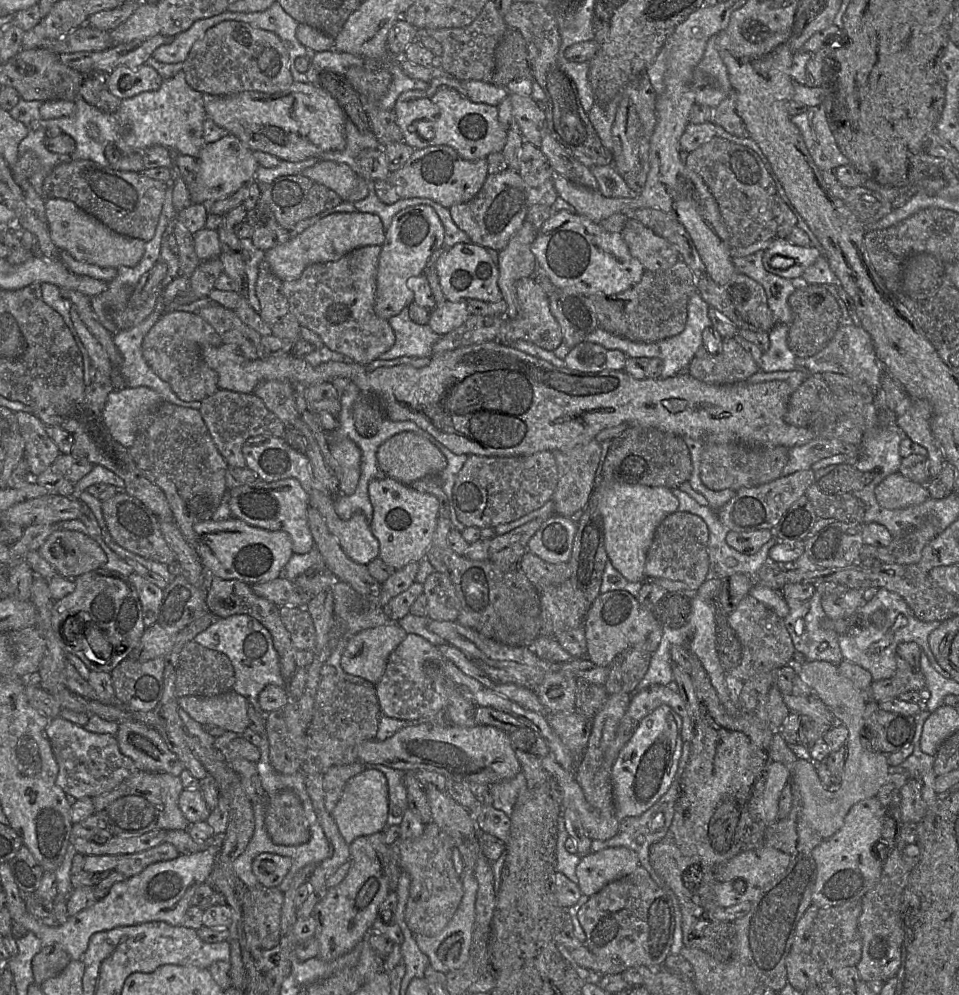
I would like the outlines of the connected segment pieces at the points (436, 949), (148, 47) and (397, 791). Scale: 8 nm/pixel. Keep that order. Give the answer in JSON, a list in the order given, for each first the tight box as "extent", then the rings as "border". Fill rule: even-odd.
[{"extent":[414,865,478,974],"border":[[[463,865],[463,874],[460,877],[463,897],[448,925],[438,935],[433,937],[419,934],[414,935],[419,949],[428,957],[429,964],[435,970],[444,974],[463,967],[467,962],[472,941],[473,925],[476,918],[478,883],[474,877],[474,871],[465,871]]]},{"extent":[61,35,175,74],"border":[[[156,35],[126,44],[113,45],[104,51],[61,54],[61,62],[82,73],[101,71],[110,74],[119,66],[137,68],[144,65],[160,46],[173,42],[175,36]]]},{"extent":[365,764,408,825],"border":[[[365,764],[366,769],[373,769],[384,774],[388,790],[388,814],[386,825],[399,825],[403,813],[408,808],[407,791],[403,784],[404,771],[395,770],[381,764]]]}]

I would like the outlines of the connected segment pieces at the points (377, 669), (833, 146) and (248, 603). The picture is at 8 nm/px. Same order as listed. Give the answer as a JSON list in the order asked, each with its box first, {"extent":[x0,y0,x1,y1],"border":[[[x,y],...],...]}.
[{"extent":[342,622,406,684],"border":[[[397,622],[358,632],[348,640],[342,653],[342,670],[376,684],[385,671],[390,654],[406,635]]]},{"extent":[791,105,849,171],"border":[[[823,105],[808,107],[804,113],[791,117],[791,121],[799,129],[820,171],[849,165],[849,160],[840,151],[829,128]]]},{"extent":[206,576,298,681],"border":[[[213,576],[206,597],[207,611],[219,619],[228,618],[234,615],[248,615],[258,620],[271,634],[274,649],[279,658],[279,666],[282,677],[289,681],[298,669],[295,663],[295,650],[291,637],[285,628],[279,610],[280,607],[271,601],[256,595],[251,585],[240,580],[223,580]]]}]

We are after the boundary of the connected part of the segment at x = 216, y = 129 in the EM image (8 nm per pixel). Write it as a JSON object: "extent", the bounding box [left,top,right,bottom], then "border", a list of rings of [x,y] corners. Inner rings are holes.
{"extent":[10,70,229,172],"border":[[[181,70],[173,77],[163,79],[158,90],[142,92],[132,98],[122,100],[115,114],[102,112],[78,97],[75,101],[76,111],[71,116],[43,120],[39,113],[43,102],[24,101],[21,98],[10,111],[10,115],[14,120],[26,126],[28,135],[38,130],[33,129],[33,122],[36,122],[43,134],[48,129],[60,128],[64,134],[71,136],[76,142],[76,149],[71,154],[71,160],[92,160],[101,166],[108,166],[105,148],[107,145],[114,145],[124,151],[125,156],[111,168],[140,172],[145,170],[142,152],[151,146],[161,145],[173,148],[179,154],[199,157],[203,148],[203,137],[206,144],[211,144],[229,134],[228,130],[218,126],[211,118],[207,118],[205,98],[205,95],[188,85],[185,73]],[[88,124],[98,126],[97,139],[88,136]]]}

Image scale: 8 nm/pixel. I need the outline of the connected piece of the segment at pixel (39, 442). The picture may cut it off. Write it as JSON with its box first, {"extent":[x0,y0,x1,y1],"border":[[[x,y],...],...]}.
{"extent":[15,413,61,479],"border":[[[15,413],[24,439],[24,459],[32,479],[45,472],[61,455],[55,442],[47,434],[46,426],[34,413]]]}

